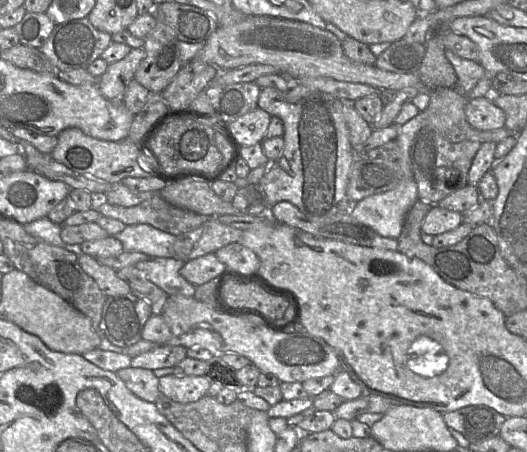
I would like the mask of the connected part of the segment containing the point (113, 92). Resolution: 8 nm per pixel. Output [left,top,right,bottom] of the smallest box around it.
[98,48,144,103]

